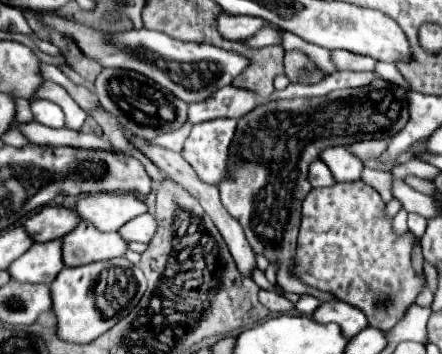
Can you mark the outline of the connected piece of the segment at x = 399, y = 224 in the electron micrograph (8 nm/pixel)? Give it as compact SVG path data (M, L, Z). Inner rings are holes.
M401 208L393 218L393 230L395 230L397 234L404 234L408 231L407 217L408 213L403 208Z

